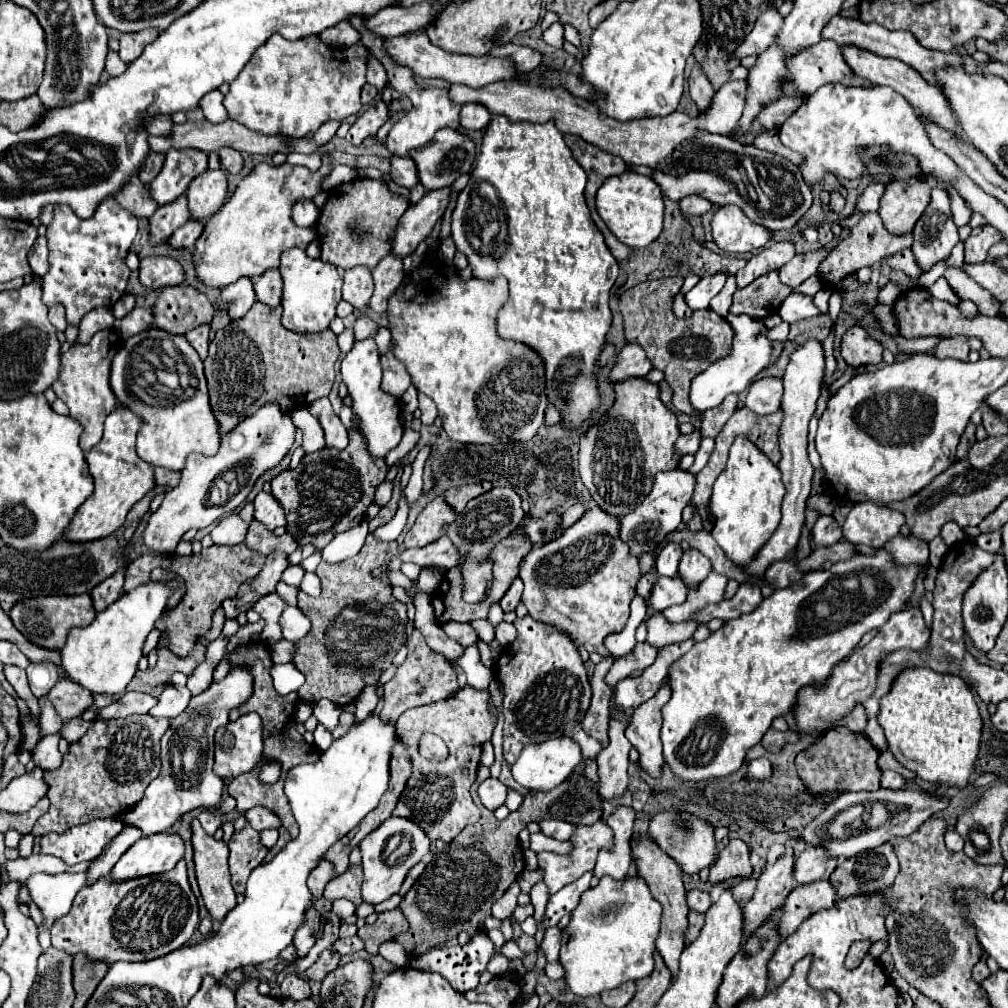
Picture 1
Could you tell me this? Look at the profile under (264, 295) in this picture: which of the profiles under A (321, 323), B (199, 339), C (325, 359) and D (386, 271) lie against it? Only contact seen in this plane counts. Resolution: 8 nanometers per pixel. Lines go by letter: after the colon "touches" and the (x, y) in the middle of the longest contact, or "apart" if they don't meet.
A: touches (281, 284)
B: apart
C: touches (266, 304)
D: apart

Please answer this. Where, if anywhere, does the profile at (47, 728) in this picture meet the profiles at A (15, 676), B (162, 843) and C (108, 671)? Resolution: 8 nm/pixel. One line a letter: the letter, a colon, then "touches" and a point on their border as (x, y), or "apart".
A: touches (39, 708)
B: apart
C: apart

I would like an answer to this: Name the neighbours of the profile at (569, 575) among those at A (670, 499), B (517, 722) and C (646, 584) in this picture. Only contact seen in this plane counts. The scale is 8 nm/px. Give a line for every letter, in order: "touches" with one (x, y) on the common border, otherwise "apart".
A: touches (623, 541)
B: touches (554, 629)
C: touches (636, 585)

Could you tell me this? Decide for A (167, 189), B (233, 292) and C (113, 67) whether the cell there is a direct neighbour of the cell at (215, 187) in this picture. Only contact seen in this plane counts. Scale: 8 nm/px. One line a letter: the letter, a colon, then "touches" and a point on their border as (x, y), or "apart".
A: touches (193, 179)
B: apart
C: apart

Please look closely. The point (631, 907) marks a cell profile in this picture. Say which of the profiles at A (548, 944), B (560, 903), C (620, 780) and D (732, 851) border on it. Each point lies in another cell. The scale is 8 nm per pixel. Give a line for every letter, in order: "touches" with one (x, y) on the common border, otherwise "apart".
A: touches (560, 945)
B: touches (579, 900)
C: apart
D: apart

